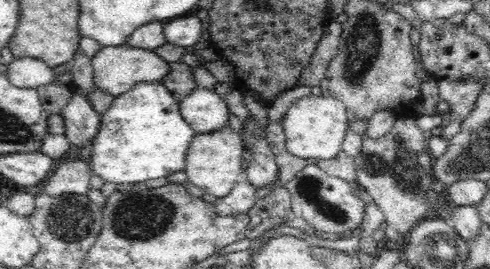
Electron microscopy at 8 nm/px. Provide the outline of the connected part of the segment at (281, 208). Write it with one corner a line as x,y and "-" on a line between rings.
281,185
272,189
267,196
257,199
246,213
249,215
249,222
245,229
245,238
249,241
261,236
265,230
276,224
299,228
314,235
314,228
294,213
289,190

